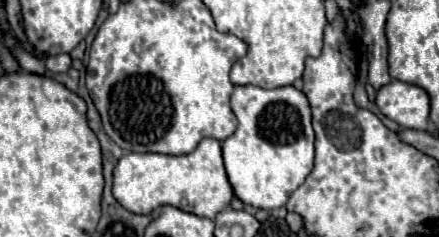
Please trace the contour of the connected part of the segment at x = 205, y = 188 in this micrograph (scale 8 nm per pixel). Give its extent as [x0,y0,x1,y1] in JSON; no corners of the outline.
[113,139,233,219]

